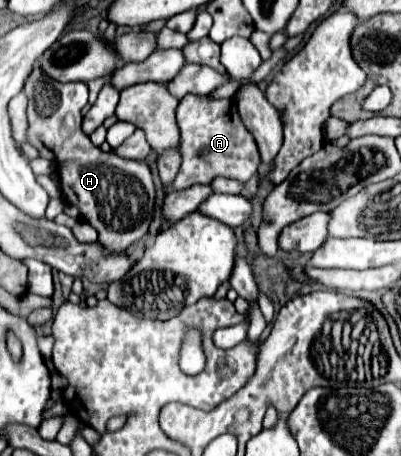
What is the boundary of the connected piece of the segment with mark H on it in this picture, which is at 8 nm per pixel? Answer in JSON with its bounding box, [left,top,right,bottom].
[23,67,155,251]

